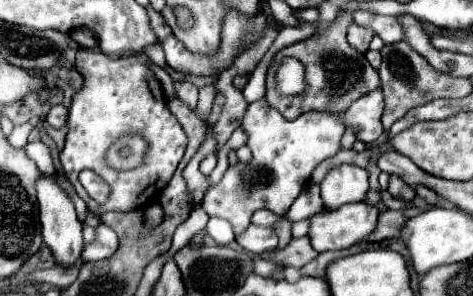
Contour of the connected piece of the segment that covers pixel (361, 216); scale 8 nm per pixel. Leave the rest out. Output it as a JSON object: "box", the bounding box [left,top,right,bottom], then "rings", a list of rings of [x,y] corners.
{"box":[307,203,377,253],"rings":[[[351,203],[335,211],[323,211],[309,219],[307,237],[319,253],[347,249],[375,229],[377,213],[369,203]]]}

